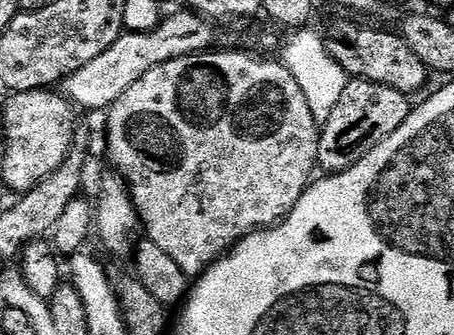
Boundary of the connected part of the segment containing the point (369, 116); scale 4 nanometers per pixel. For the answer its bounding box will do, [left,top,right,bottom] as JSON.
[318,81,412,175]

